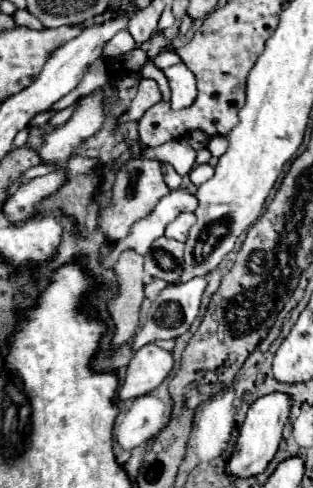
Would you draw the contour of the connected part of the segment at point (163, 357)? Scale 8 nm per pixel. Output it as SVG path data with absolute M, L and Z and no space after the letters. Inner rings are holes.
M156 344L142 346L132 356L126 368L126 378L118 390L118 398L126 402L138 396L146 396L148 392L162 384L162 380L170 374L172 366L174 358L170 352L158 348Z

